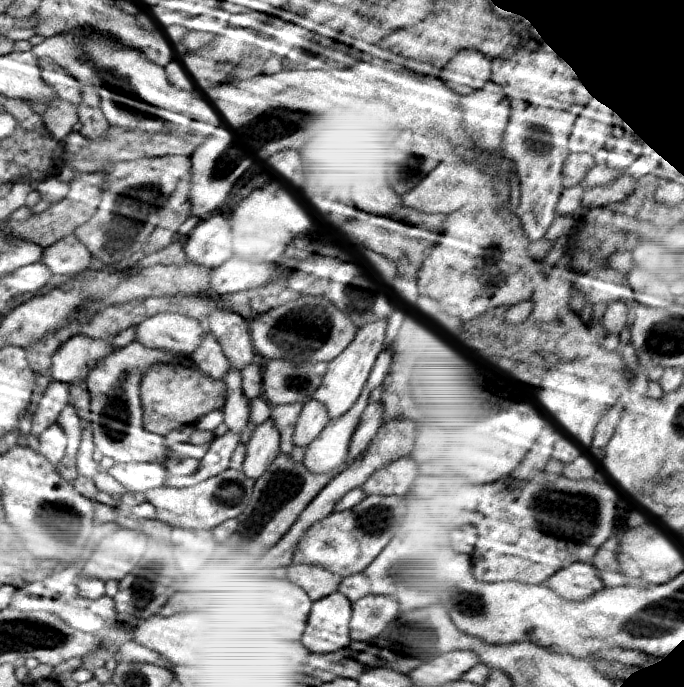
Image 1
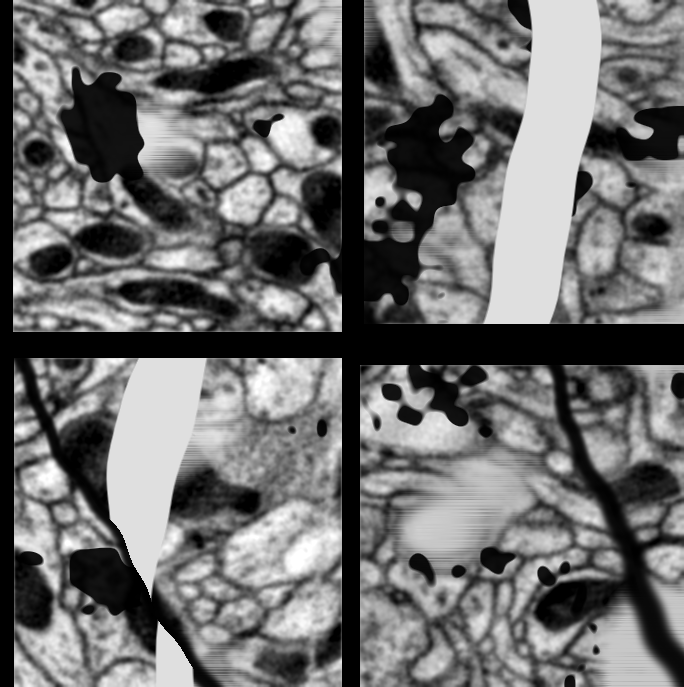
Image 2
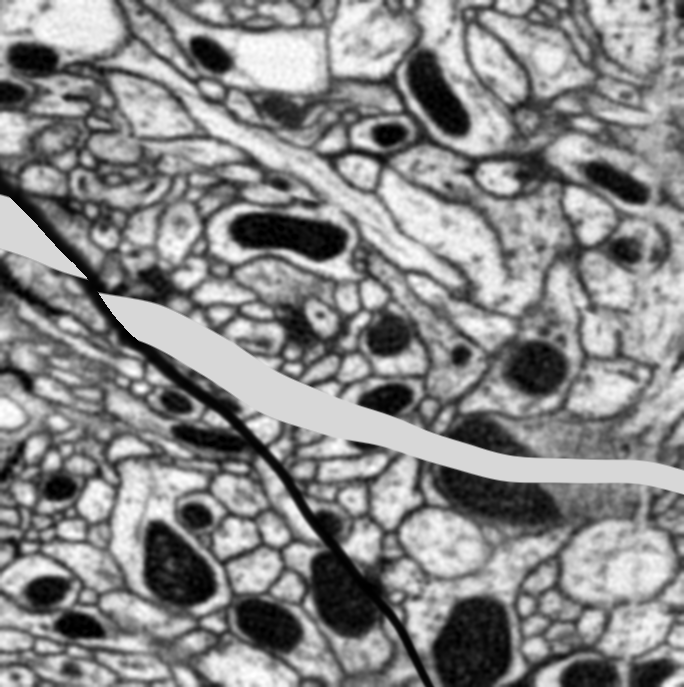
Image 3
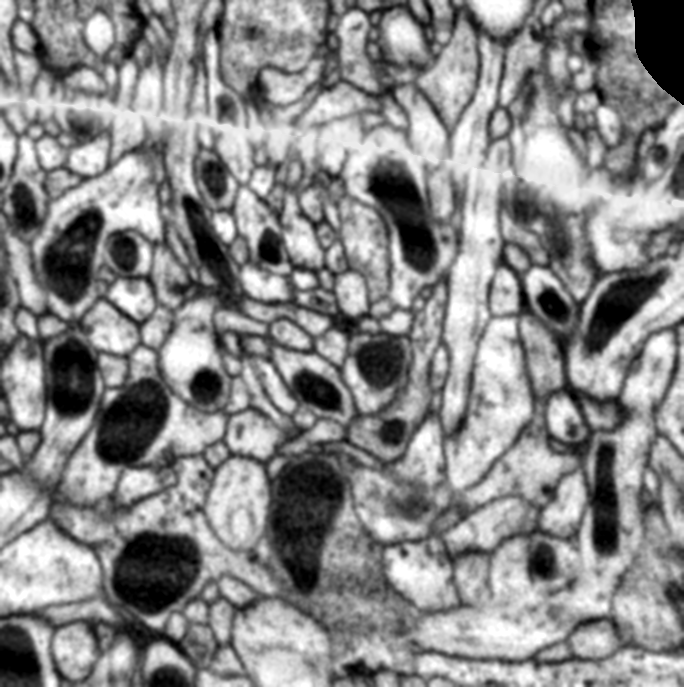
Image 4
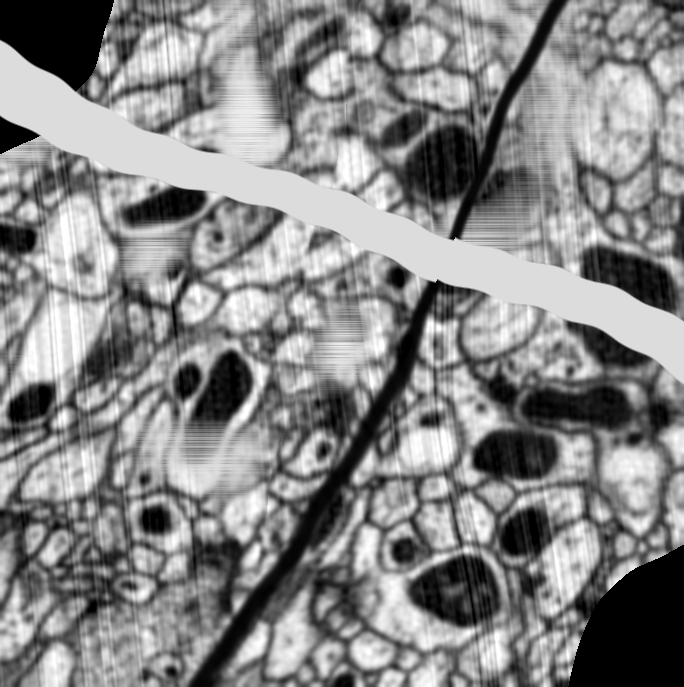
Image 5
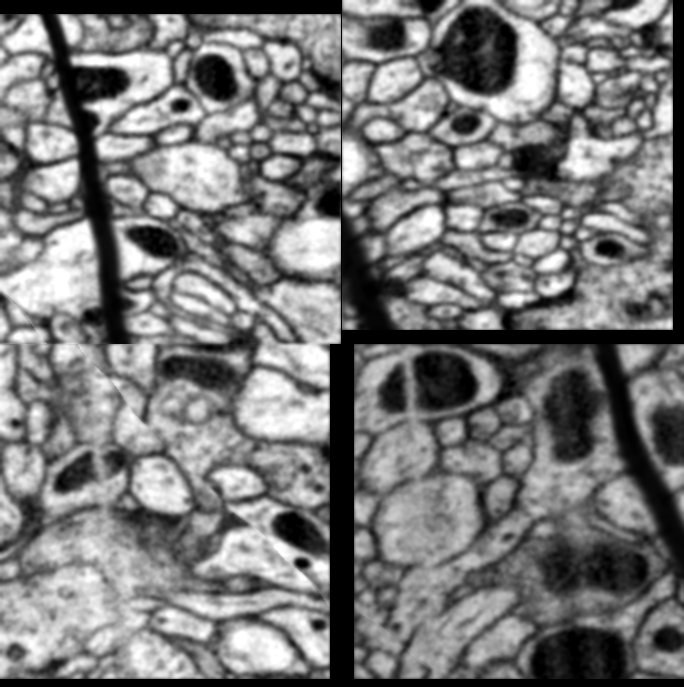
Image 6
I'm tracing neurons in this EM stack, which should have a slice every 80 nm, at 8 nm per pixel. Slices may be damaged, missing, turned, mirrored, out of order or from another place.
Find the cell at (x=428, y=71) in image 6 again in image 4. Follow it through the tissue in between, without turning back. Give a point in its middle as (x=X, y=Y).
(x=67, y=251)

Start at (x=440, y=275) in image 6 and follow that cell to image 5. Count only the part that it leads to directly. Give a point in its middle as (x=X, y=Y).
(x=289, y=489)

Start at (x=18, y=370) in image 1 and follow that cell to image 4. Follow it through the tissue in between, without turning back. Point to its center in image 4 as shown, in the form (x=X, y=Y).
(x=400, y=38)

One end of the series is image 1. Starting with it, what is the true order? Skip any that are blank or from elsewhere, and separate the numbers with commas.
1, 2, 4, 3, 5, 6

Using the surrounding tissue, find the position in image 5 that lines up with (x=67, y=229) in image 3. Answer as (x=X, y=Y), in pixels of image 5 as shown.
(x=124, y=616)

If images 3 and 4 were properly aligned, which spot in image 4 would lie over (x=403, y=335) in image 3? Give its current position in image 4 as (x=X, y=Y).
(x=384, y=373)

